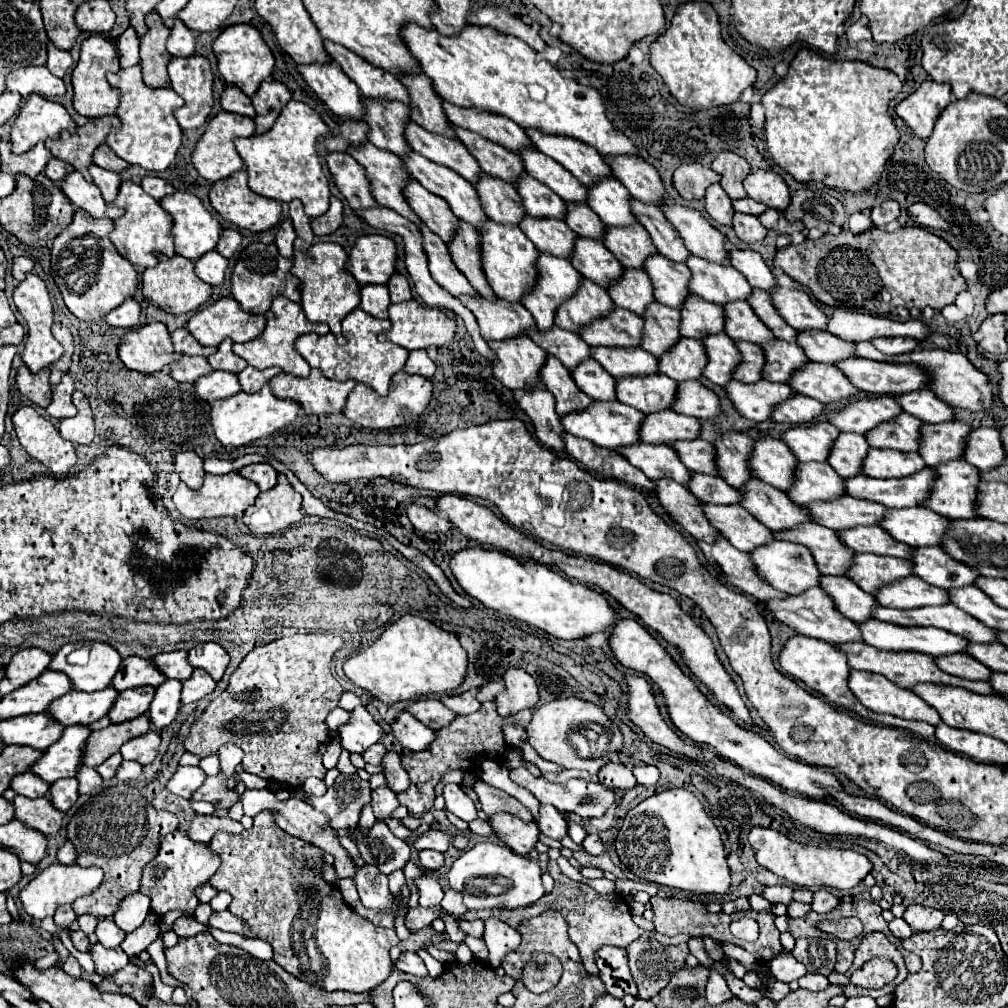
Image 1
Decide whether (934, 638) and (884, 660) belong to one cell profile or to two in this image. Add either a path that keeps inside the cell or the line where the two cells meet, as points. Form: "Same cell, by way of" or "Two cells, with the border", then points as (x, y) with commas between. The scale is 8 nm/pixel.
Two cells, with the border (863, 642), (883, 651), (914, 651), (926, 653), (936, 658)

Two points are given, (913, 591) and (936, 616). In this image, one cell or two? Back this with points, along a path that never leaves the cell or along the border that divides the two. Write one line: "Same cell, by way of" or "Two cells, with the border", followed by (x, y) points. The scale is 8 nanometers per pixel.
Two cells, with the border (880, 606), (890, 607), (893, 609), (907, 610), (920, 609), (921, 607), (930, 606), (945, 606), (951, 602)

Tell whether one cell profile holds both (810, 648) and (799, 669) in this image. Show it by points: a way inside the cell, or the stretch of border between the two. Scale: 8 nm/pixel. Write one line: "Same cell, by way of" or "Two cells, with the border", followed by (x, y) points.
Same cell, by way of (811, 661)

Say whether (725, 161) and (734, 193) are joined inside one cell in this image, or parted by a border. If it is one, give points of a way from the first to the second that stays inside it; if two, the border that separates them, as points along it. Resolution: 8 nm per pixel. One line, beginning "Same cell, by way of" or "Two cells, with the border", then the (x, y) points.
Same cell, by way of (730, 177)

